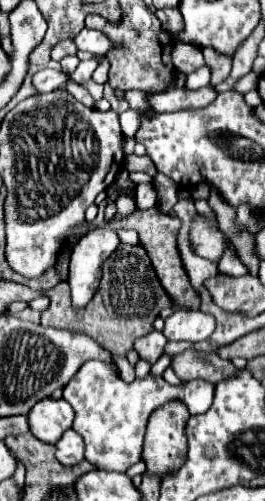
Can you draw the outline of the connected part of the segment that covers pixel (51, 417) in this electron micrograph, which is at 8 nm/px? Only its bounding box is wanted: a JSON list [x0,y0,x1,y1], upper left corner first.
[26,398,74,444]

